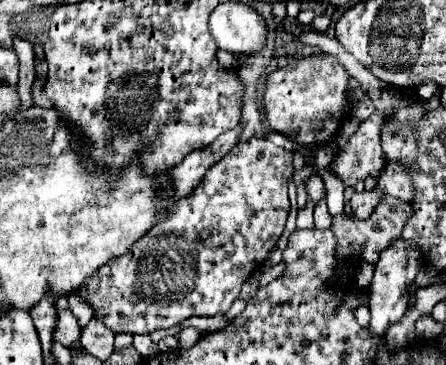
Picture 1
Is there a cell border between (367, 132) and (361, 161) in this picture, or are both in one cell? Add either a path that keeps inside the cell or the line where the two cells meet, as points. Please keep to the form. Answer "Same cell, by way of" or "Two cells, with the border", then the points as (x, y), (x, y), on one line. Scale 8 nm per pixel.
Same cell, by way of (375, 138), (373, 144), (369, 152)

